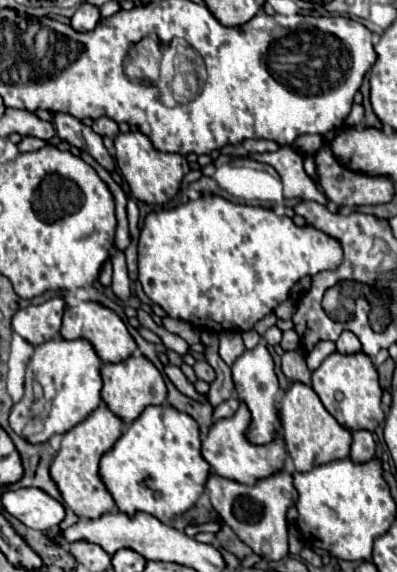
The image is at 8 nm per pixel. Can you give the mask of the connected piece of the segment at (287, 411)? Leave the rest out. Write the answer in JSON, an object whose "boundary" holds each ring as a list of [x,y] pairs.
{"boundary":[[[291,383],[283,395],[279,419],[283,427],[281,431],[287,445],[287,453],[291,455],[297,471],[309,471],[319,463],[331,463],[331,459],[349,457],[351,433],[345,427],[341,427],[337,419],[323,407],[323,403],[319,401],[317,393],[311,387],[303,383]]]}

